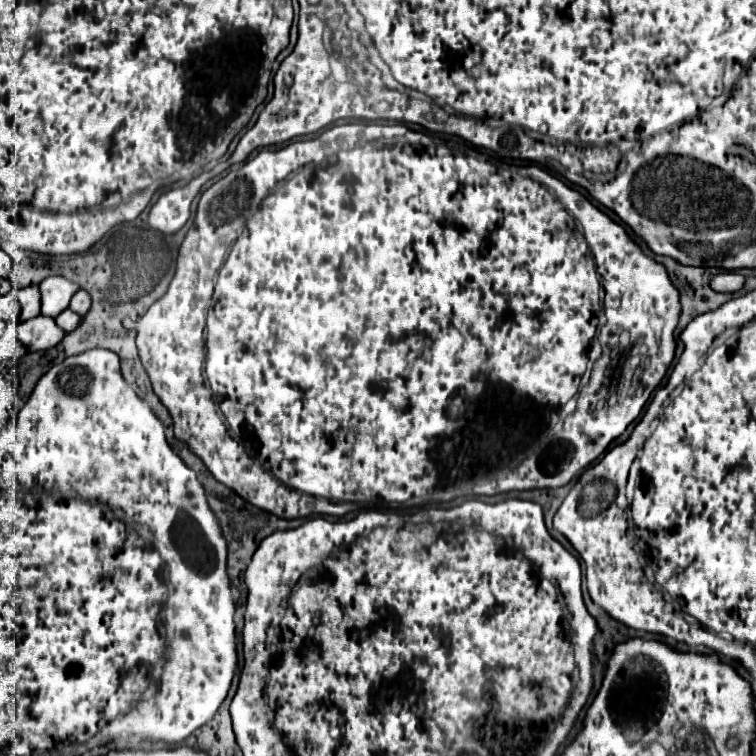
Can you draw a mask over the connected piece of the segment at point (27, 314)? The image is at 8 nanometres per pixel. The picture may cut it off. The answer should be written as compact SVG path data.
M28 286L28 288L20 288L16 292L22 314L20 320L28 320L40 314L40 288L38 286Z

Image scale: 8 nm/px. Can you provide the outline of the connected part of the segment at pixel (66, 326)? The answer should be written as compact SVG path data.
M66 308L62 314L58 314L56 316L56 320L58 320L58 326L62 326L62 330L66 330L66 332L72 332L78 324L80 324L80 316L78 314L74 314L70 308Z

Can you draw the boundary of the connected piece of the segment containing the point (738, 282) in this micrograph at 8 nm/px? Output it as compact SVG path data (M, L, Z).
M722 272L718 276L714 276L714 282L710 286L714 286L714 290L718 292L738 292L744 286L744 276L736 274L736 272Z

